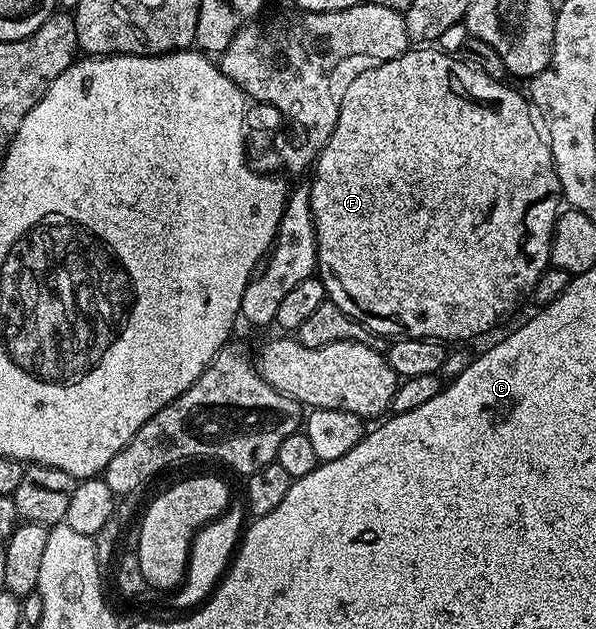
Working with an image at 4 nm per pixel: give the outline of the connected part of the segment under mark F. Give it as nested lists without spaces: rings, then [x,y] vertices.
[[[410,48],[398,58],[392,58],[386,62],[369,64],[366,70],[361,70],[345,86],[345,91],[340,91],[339,105],[337,108],[337,123],[327,140],[327,144],[321,149],[320,154],[315,159],[312,167],[313,182],[308,183],[309,187],[309,207],[313,213],[313,223],[317,233],[317,268],[321,282],[325,285],[325,296],[334,306],[338,306],[347,316],[351,316],[356,322],[361,322],[377,334],[386,336],[404,336],[407,338],[432,338],[440,340],[442,343],[457,342],[460,338],[473,338],[476,334],[481,334],[484,330],[489,330],[500,318],[505,318],[521,302],[521,297],[528,295],[533,289],[533,285],[539,280],[539,276],[550,265],[549,243],[553,240],[553,225],[557,223],[557,215],[563,206],[563,195],[561,192],[561,181],[557,175],[557,169],[553,166],[553,154],[549,150],[549,144],[526,95],[517,90],[512,90],[509,86],[504,86],[504,81],[487,76],[483,72],[473,69],[467,65],[460,57],[452,53],[445,53],[440,48]]]

